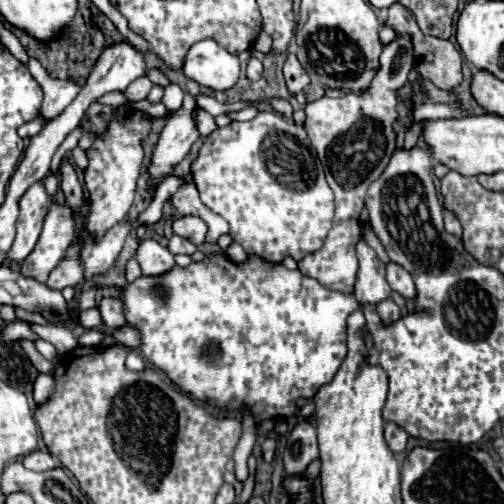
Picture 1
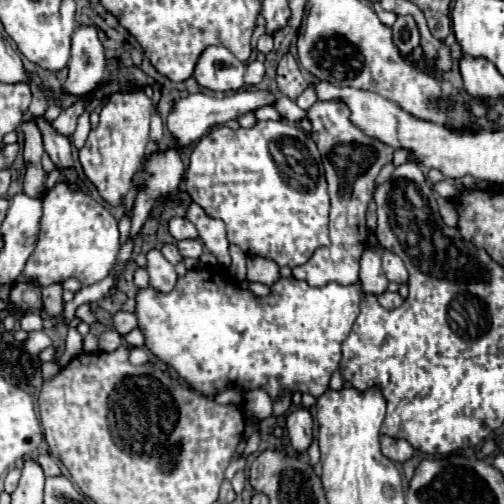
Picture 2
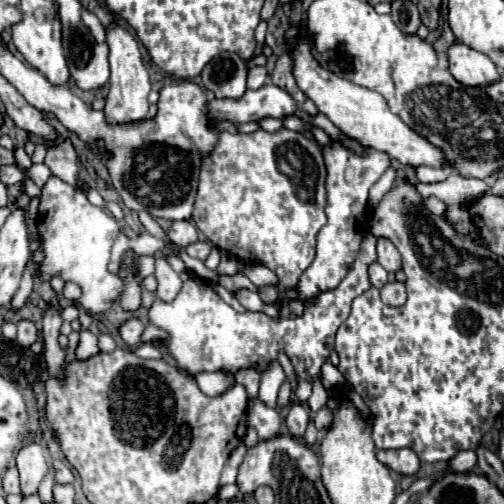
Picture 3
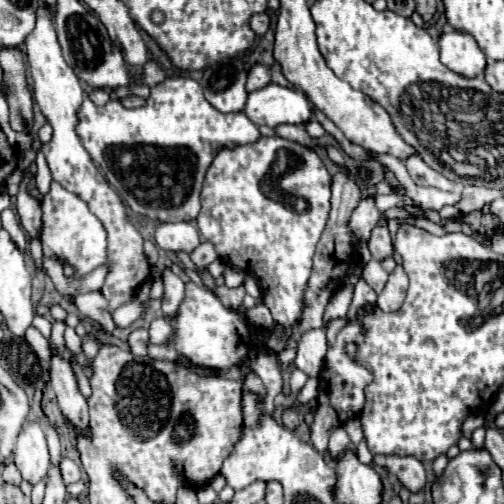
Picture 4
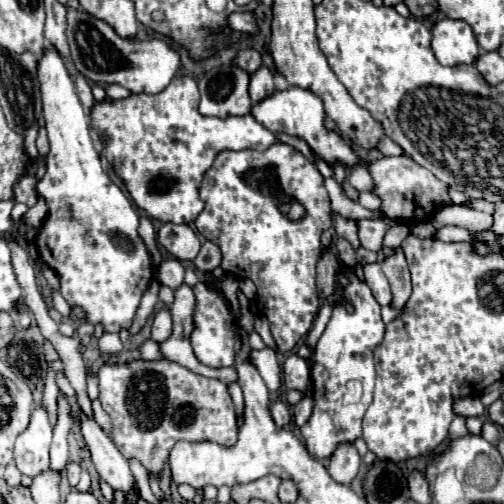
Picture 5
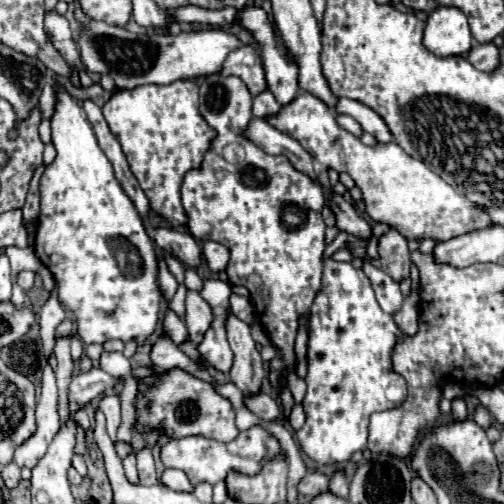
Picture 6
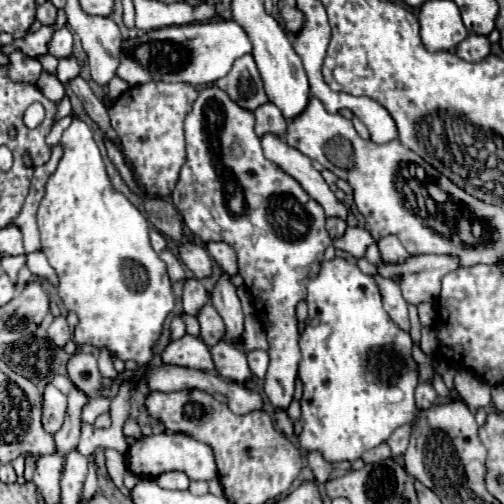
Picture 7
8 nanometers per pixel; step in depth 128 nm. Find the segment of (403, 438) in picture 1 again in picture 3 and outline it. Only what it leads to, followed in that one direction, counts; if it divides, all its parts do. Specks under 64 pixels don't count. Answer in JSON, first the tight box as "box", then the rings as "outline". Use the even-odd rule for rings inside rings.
{"box":[378,448,420,474],"outline":[[[410,448],[378,450],[378,460],[400,474],[416,474],[420,468],[420,460]]]}

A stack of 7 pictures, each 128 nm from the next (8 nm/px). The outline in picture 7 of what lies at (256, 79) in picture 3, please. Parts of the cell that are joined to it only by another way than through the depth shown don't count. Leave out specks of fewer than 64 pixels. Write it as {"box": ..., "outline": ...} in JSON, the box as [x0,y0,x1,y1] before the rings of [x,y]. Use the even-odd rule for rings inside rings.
{"box":[254,102,288,136],"outline":[[[272,102],[258,106],[254,110],[254,116],[256,116],[256,134],[258,136],[264,136],[264,132],[276,132],[278,136],[284,136],[288,122]]]}

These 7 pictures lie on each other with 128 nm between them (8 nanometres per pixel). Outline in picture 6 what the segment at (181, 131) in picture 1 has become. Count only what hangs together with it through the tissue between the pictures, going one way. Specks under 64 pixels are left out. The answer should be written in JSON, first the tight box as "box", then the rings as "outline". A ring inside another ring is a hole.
{"box":[264,92,492,242],"outline":[[[298,92],[298,96],[284,104],[278,114],[266,116],[264,120],[276,130],[298,140],[322,168],[348,172],[364,194],[364,204],[370,218],[396,228],[406,240],[422,240],[424,236],[430,236],[444,242],[452,236],[472,232],[472,228],[484,228],[484,224],[492,222],[482,208],[474,206],[466,196],[454,192],[450,184],[444,184],[440,176],[436,176],[422,160],[408,156],[396,142],[370,148],[354,134],[342,130],[330,108],[310,92]],[[408,190],[412,194],[404,194]]]}

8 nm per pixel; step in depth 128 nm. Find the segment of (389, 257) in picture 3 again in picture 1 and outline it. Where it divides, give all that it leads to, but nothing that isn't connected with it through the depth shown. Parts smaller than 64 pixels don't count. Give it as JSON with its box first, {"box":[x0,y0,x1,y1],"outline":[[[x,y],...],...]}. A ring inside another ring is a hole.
{"box":[386,262,416,300],"outline":[[[390,262],[386,266],[386,280],[388,280],[390,288],[396,290],[398,294],[402,294],[404,298],[412,298],[412,300],[416,298],[416,286],[414,286],[412,276],[404,268],[400,268],[398,264]]]}

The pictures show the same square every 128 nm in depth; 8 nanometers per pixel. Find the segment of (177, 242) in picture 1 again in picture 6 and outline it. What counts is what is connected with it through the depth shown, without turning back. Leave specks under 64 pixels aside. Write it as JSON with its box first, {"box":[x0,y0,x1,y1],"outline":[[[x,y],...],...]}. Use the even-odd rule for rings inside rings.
{"box":[202,242,230,272],"outline":[[[204,242],[202,246],[202,254],[204,254],[204,262],[208,264],[208,268],[212,272],[220,272],[226,268],[228,260],[230,260],[230,252],[228,248],[224,248],[218,242]]]}

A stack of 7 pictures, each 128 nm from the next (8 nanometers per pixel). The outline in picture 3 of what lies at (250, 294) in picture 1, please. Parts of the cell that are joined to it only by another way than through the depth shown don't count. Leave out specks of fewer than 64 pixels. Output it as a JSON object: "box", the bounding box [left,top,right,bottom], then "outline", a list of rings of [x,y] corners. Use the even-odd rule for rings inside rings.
{"box":[148,234,378,412],"outline":[[[368,234],[364,238],[354,268],[338,284],[338,288],[302,300],[304,302],[302,316],[292,316],[290,312],[290,302],[300,298],[296,288],[284,292],[278,304],[278,316],[270,318],[262,312],[248,312],[248,310],[236,312],[214,292],[212,284],[206,284],[206,280],[202,278],[190,278],[184,282],[182,290],[172,302],[154,300],[154,304],[148,308],[150,324],[166,332],[168,338],[164,340],[164,346],[168,354],[176,360],[178,368],[186,370],[190,376],[196,376],[200,372],[218,372],[218,370],[234,374],[242,368],[254,368],[254,366],[256,370],[264,372],[278,358],[280,352],[286,352],[298,378],[304,378],[312,384],[314,388],[312,412],[318,412],[322,406],[326,406],[328,400],[328,392],[322,386],[322,374],[320,374],[322,364],[328,360],[330,352],[334,350],[334,336],[340,324],[348,318],[352,300],[370,288],[368,266],[376,260],[376,240],[378,238],[374,234]]]}

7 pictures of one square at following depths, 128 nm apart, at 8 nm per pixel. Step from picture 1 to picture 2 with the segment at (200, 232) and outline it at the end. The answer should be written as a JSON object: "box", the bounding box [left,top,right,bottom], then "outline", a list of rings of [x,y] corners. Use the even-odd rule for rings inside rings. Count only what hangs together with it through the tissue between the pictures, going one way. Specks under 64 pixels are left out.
{"box":[170,218,198,240],"outline":[[[172,218],[170,220],[170,234],[176,240],[186,240],[186,238],[198,238],[196,226],[188,218]]]}

